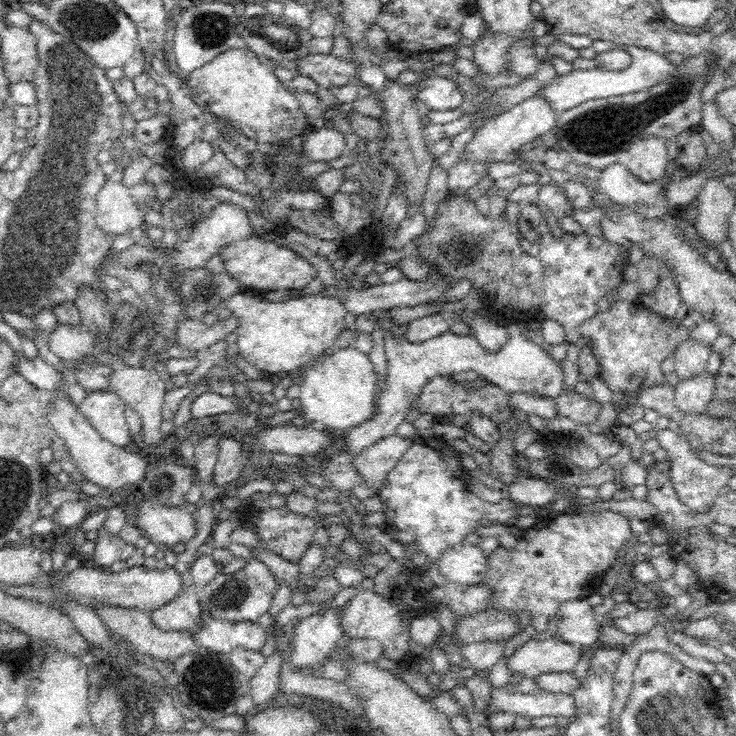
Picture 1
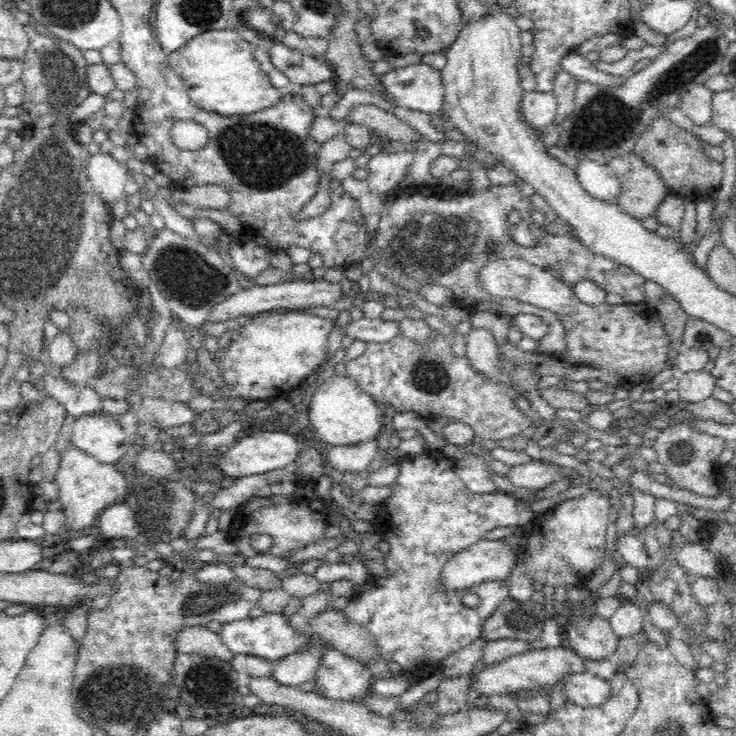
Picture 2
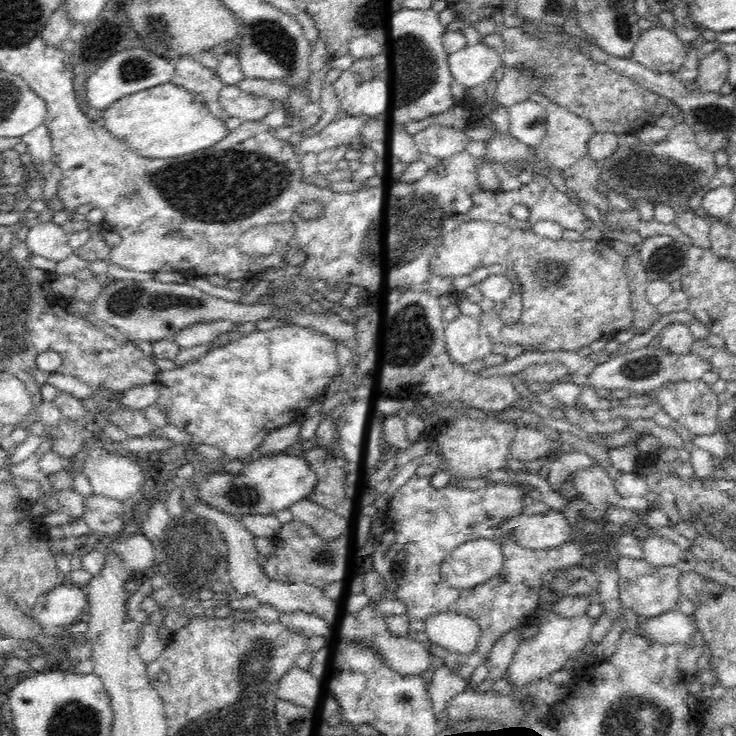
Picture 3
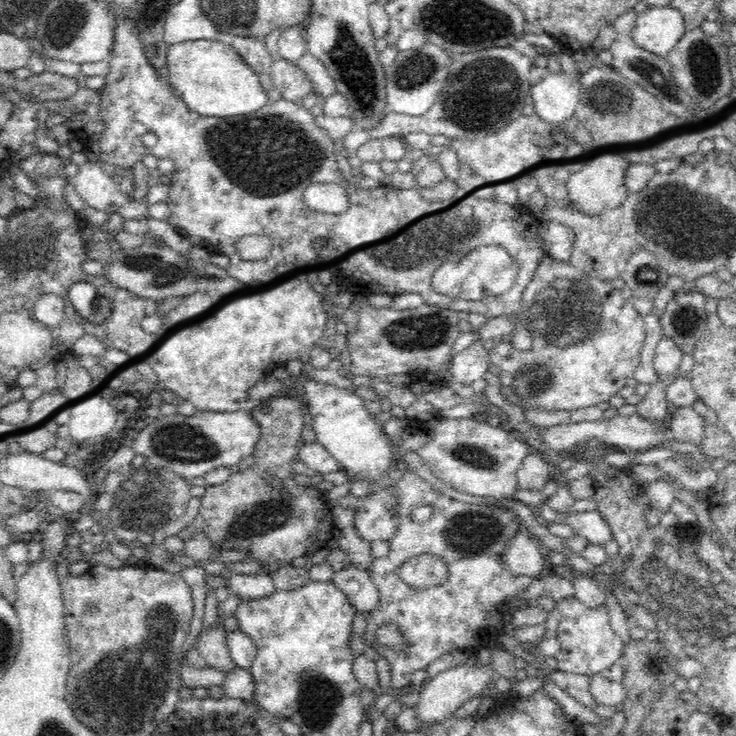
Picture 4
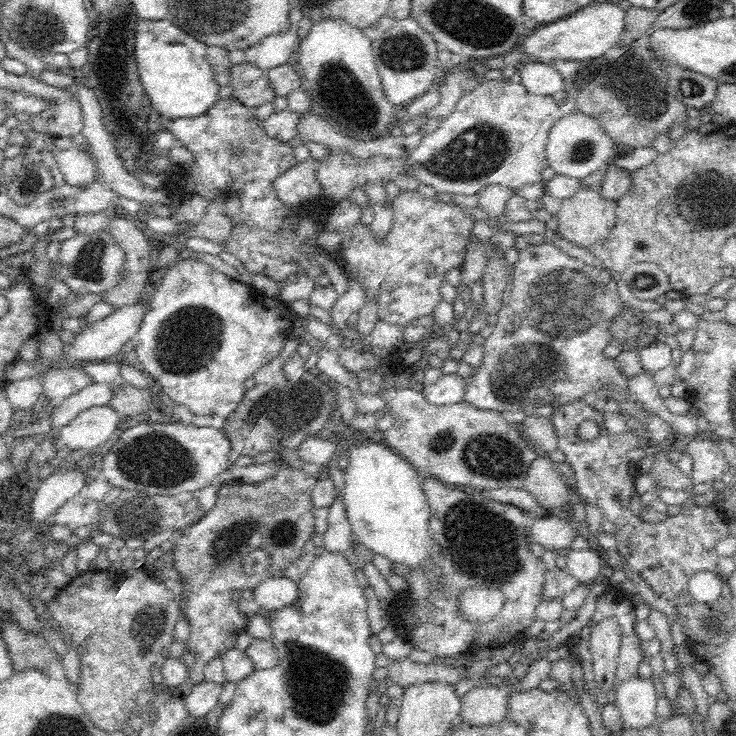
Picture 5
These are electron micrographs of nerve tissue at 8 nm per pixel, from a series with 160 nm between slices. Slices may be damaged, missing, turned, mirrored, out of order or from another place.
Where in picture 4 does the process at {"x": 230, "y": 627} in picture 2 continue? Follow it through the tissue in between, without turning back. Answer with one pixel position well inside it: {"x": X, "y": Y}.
{"x": 303, "y": 668}

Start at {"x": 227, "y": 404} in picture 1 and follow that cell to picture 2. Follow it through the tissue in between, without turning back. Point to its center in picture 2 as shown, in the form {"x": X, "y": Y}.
{"x": 172, "y": 415}

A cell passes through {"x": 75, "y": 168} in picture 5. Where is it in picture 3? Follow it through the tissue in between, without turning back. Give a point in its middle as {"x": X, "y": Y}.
{"x": 47, "y": 240}

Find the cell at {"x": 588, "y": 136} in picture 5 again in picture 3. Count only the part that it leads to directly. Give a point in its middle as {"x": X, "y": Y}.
{"x": 527, "y": 122}

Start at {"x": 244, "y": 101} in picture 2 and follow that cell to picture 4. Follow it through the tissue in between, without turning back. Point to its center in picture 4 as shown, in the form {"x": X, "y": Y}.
{"x": 211, "y": 79}

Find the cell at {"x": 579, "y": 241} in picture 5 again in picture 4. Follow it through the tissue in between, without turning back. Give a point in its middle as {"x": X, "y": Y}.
{"x": 602, "y": 184}

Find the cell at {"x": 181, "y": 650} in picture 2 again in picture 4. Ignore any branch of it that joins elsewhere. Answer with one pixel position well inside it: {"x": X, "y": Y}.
{"x": 213, "y": 644}

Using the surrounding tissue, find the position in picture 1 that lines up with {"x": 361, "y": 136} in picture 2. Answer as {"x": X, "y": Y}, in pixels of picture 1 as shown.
{"x": 375, "y": 135}

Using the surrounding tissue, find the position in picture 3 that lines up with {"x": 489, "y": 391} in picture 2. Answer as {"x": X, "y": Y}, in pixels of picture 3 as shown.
{"x": 481, "y": 364}

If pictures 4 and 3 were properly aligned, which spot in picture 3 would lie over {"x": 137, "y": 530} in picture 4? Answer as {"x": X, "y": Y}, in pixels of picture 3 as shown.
{"x": 185, "y": 588}

